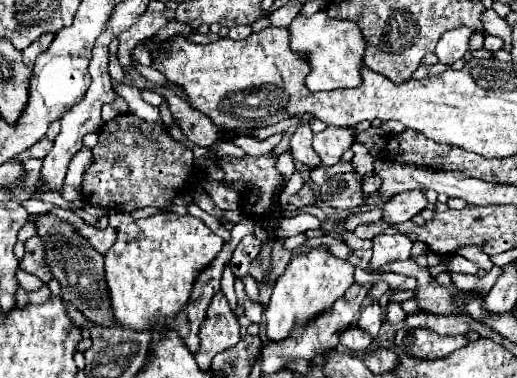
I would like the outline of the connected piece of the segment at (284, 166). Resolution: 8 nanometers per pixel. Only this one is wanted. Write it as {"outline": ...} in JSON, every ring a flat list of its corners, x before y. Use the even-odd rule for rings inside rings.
{"outline":[[288,152,280,154,280,156,278,156,278,160,276,160,276,168,278,168,278,172,282,174,282,184,278,184,278,186,276,186,276,192,282,192,282,190,284,190,284,186,286,186,286,182,290,180,290,176,296,172,294,162,292,162,292,156,290,156]]}

